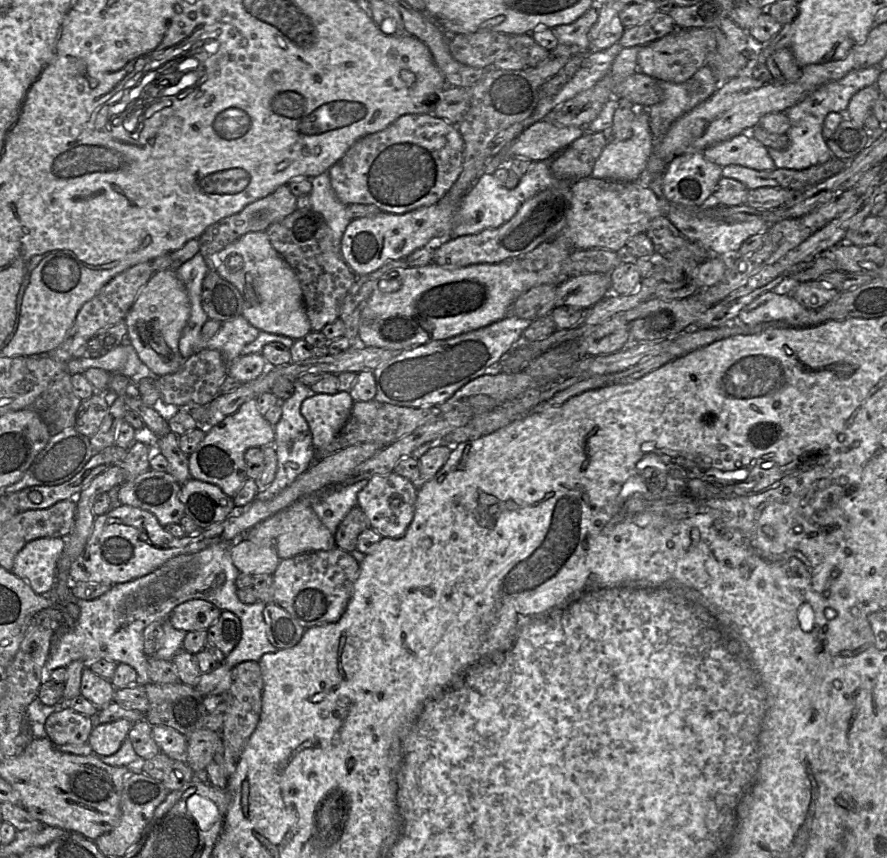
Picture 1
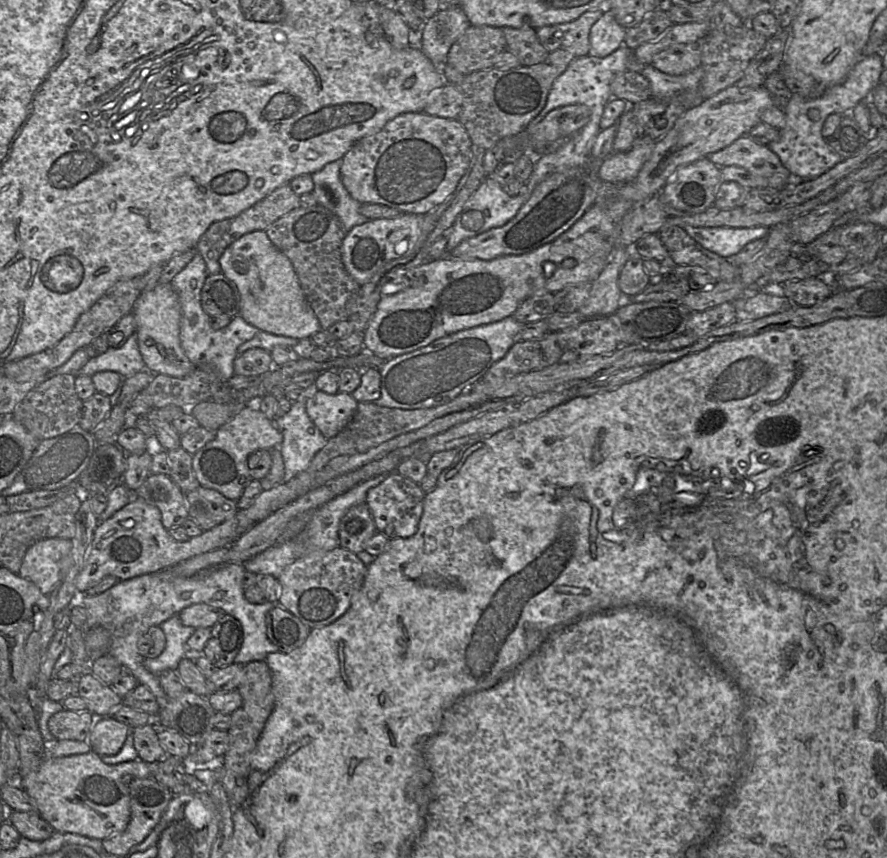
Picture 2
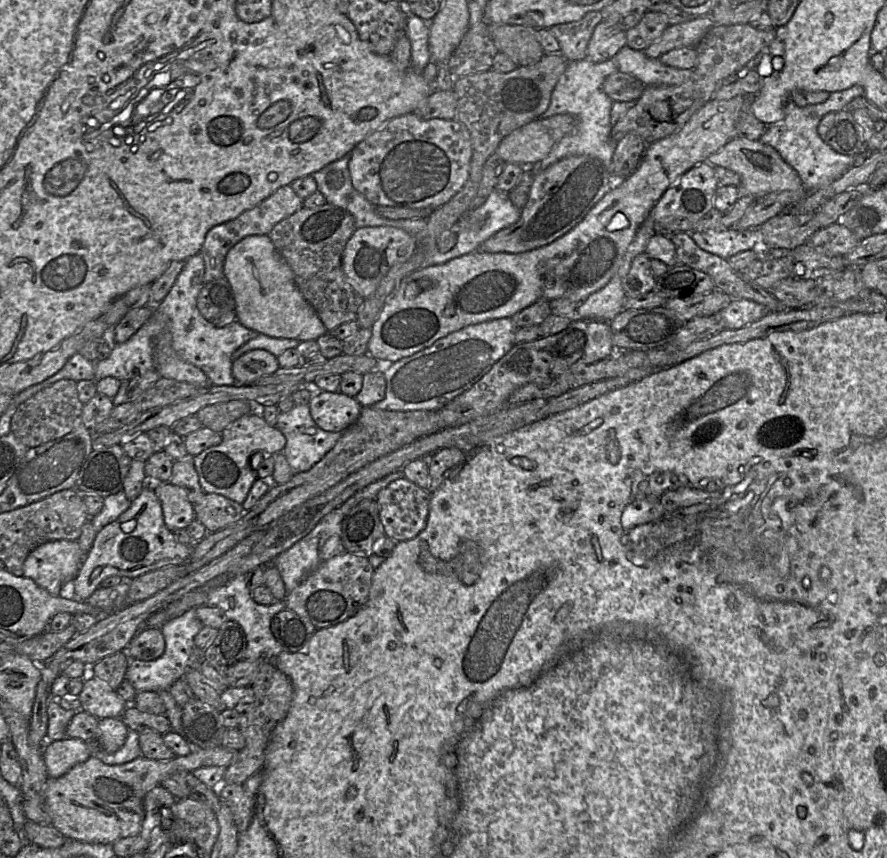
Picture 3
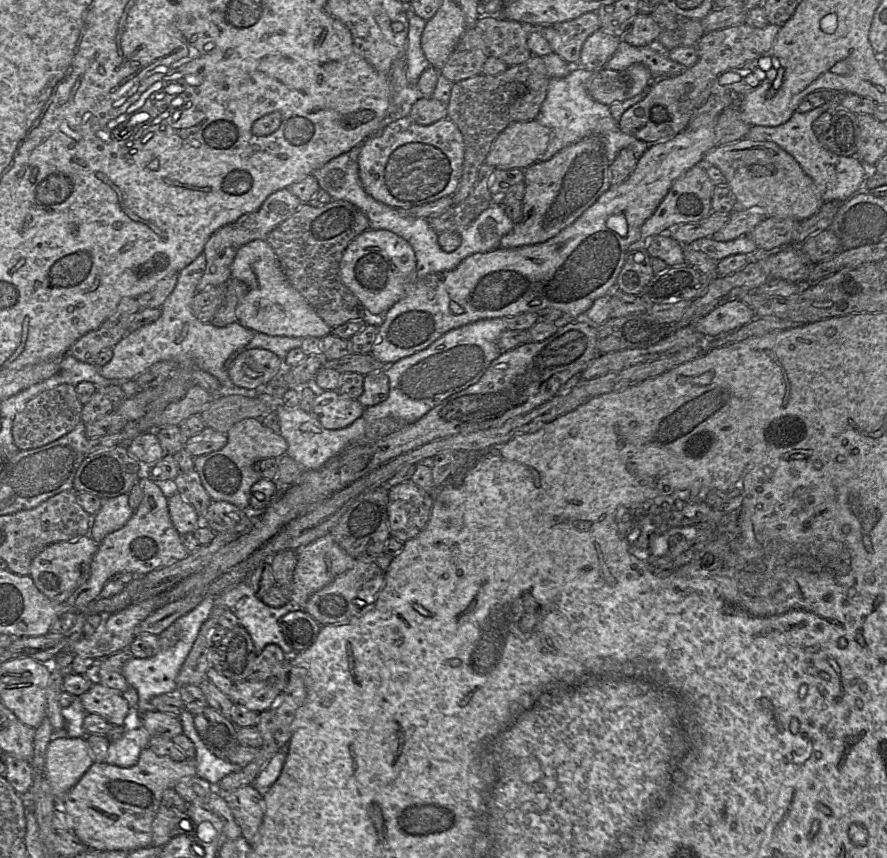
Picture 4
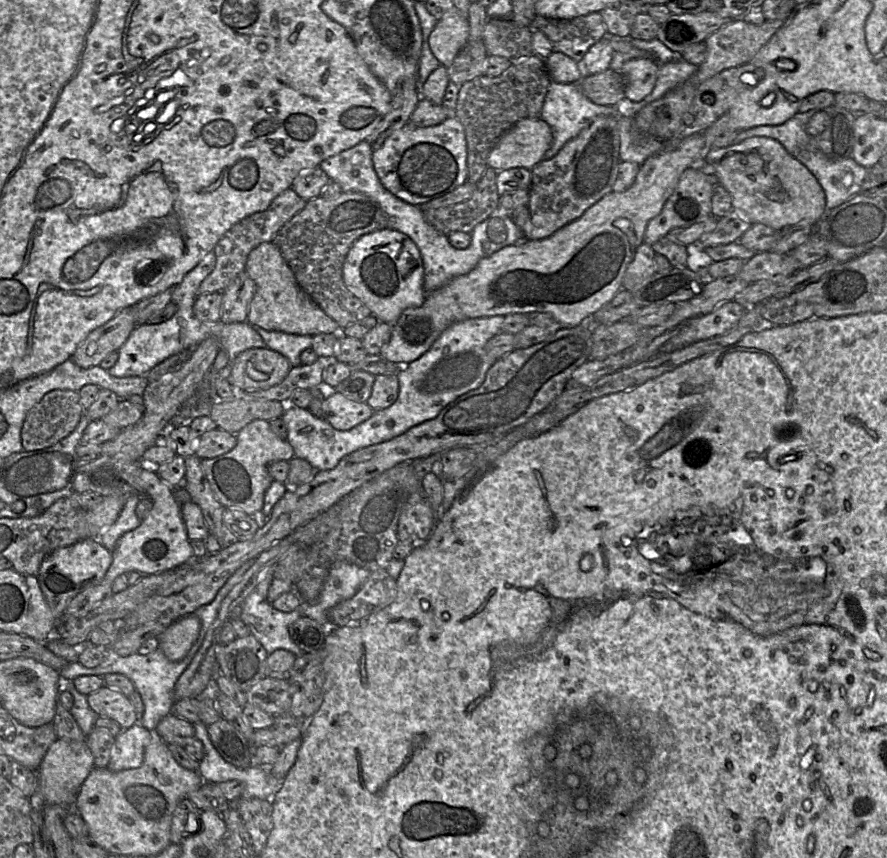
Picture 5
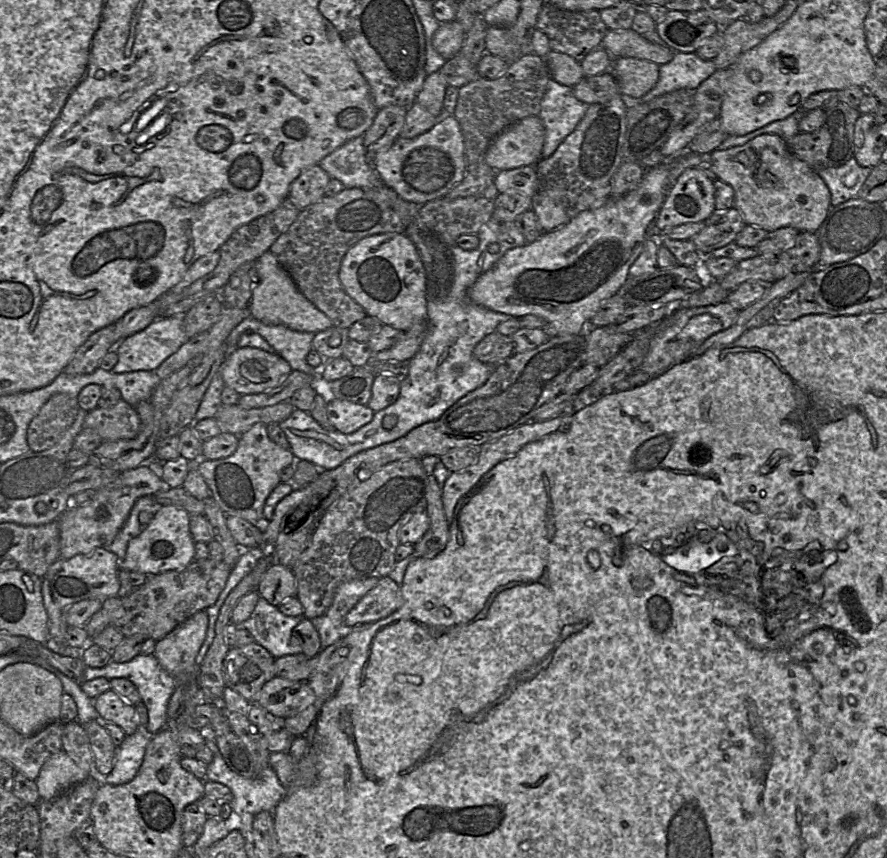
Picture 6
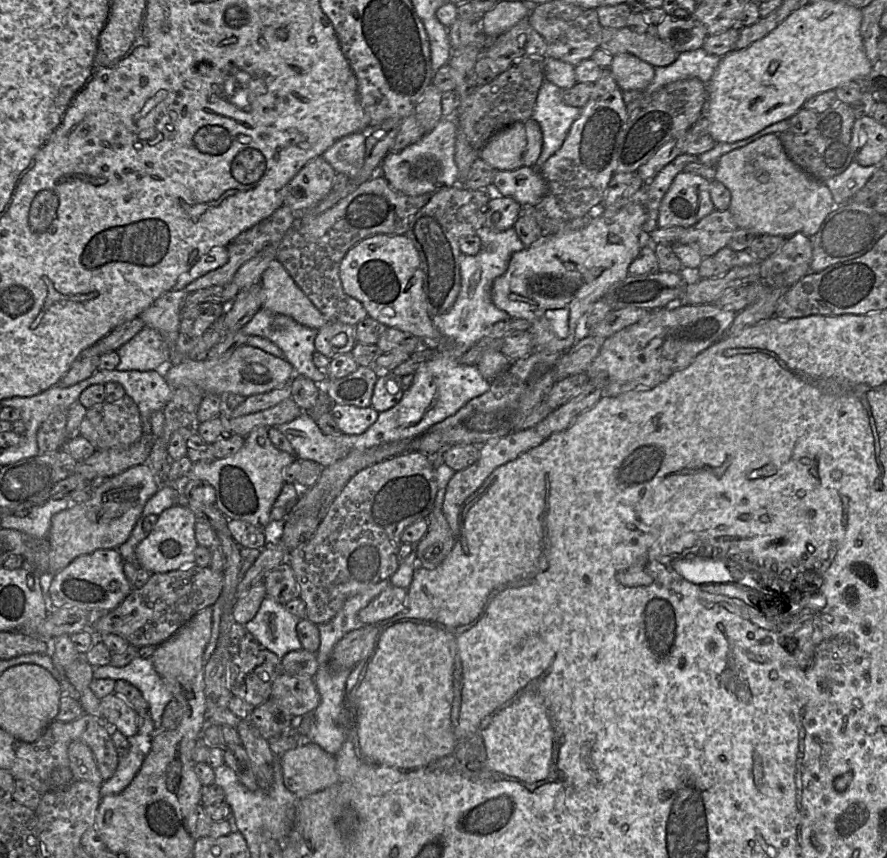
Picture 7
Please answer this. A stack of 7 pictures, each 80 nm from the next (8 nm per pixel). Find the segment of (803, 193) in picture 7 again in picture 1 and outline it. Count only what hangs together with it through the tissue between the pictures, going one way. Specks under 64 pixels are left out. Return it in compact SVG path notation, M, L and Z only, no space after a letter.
M742 133L728 140L705 148L703 157L721 168L738 165L756 171L775 169L766 147L754 140L749 133Z

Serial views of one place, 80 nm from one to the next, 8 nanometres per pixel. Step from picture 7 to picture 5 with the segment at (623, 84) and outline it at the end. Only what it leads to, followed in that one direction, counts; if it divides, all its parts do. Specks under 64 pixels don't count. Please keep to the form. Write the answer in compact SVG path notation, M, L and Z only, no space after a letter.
M652 58L631 59L620 73L625 80L625 97L638 102L650 94L656 84L660 64Z

